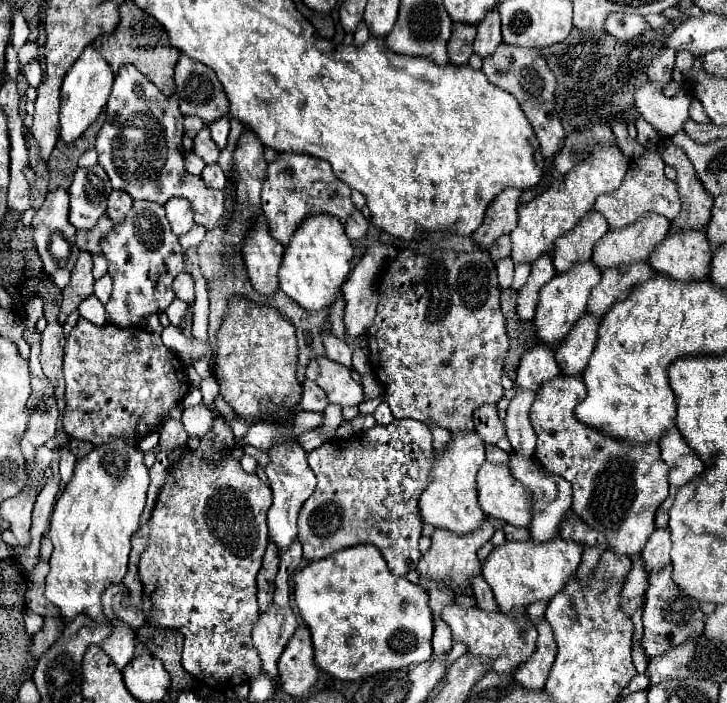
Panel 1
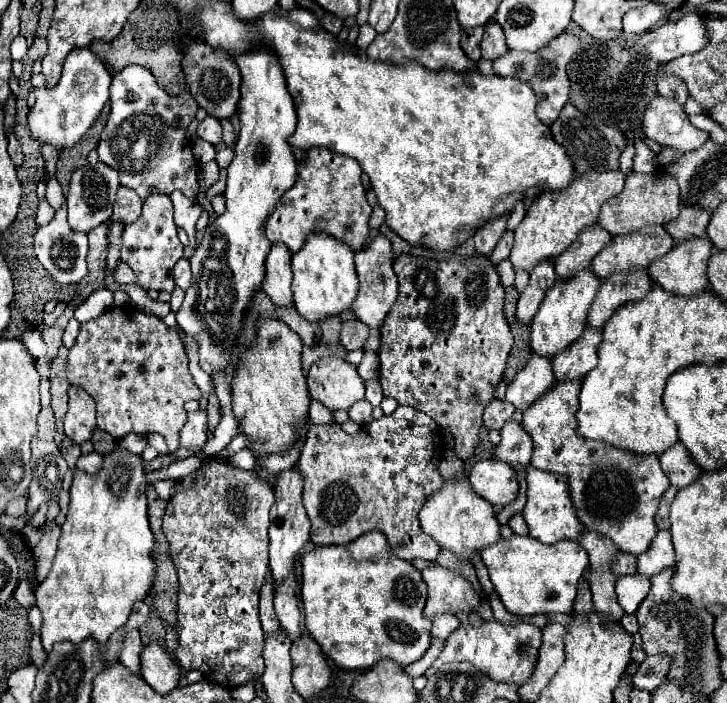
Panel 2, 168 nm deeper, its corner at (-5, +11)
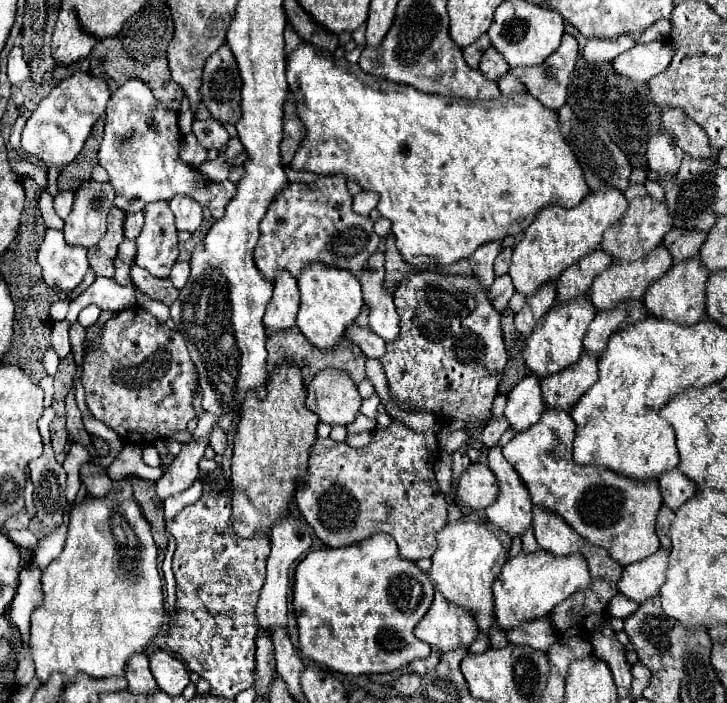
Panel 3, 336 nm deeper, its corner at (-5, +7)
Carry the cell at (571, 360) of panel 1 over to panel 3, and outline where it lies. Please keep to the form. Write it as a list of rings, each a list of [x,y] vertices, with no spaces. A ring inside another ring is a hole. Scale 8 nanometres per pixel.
[[[584,352],[576,364],[546,376],[542,380],[544,402],[550,408],[570,410],[580,400],[580,396],[598,380],[596,362],[598,356]]]

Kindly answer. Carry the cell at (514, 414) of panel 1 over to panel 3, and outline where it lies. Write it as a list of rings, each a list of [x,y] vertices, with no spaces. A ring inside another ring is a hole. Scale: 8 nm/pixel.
[[[502,446],[490,448],[488,466],[500,482],[498,500],[486,510],[488,520],[508,536],[522,536],[532,520],[532,500],[528,500],[528,488],[524,488],[524,482],[516,476],[512,464],[504,460]]]

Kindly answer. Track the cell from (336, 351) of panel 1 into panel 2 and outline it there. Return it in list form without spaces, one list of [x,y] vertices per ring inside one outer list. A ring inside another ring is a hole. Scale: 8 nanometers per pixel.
[[[348,320],[342,324],[342,332],[340,332],[340,342],[342,346],[350,352],[350,350],[358,350],[364,346],[366,338],[370,334],[370,328],[360,322],[360,320]]]

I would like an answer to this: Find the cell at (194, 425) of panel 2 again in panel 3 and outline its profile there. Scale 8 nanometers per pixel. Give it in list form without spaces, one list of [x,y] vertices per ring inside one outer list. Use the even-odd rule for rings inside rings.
[[[206,438],[192,440],[182,446],[180,454],[170,462],[168,472],[156,482],[156,492],[160,500],[166,500],[168,496],[174,496],[182,490],[186,490],[200,474],[198,462],[204,456],[204,450],[208,446]]]

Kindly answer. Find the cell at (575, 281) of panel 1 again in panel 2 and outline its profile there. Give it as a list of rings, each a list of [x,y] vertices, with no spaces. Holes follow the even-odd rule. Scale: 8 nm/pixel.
[[[582,270],[572,280],[566,280],[566,282],[558,280],[558,284],[546,292],[546,296],[530,324],[532,352],[538,356],[552,358],[558,352],[566,350],[572,342],[576,342],[586,328],[586,316],[588,316],[590,304],[596,298],[598,288],[600,288],[600,280],[590,270]]]

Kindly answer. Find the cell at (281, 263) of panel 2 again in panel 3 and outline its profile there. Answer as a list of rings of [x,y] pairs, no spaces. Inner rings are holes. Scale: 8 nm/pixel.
[[[278,272],[274,280],[274,294],[264,316],[266,328],[270,332],[294,328],[298,304],[300,304],[300,296],[298,296],[296,280],[292,278],[290,272]]]

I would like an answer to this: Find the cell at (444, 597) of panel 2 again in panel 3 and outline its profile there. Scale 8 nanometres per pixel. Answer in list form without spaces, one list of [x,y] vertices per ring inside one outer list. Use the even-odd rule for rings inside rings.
[[[436,588],[434,602],[426,616],[418,622],[414,634],[442,654],[460,644],[468,646],[478,636],[478,630],[472,610],[460,608],[458,604],[448,604]]]

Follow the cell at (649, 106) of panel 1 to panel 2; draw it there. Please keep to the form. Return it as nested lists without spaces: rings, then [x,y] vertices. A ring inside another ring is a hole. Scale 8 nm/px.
[[[656,96],[644,114],[644,134],[660,146],[680,152],[700,148],[708,140],[704,130],[690,124],[684,108],[676,100],[662,100],[662,96]]]

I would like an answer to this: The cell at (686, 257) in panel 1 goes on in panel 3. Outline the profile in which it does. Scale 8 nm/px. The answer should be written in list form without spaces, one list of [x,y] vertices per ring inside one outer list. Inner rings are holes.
[[[688,258],[684,262],[676,262],[660,280],[654,280],[644,294],[644,304],[652,316],[668,318],[678,324],[694,324],[704,316],[706,308],[706,280],[708,268],[700,258]]]

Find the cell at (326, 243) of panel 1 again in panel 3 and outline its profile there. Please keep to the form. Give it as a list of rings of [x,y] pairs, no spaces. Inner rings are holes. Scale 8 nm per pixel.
[[[308,264],[308,268],[298,276],[298,288],[300,310],[296,324],[300,332],[308,338],[308,342],[312,342],[320,350],[334,348],[342,340],[346,326],[354,322],[362,310],[364,302],[358,278],[340,268],[328,268],[326,264]]]

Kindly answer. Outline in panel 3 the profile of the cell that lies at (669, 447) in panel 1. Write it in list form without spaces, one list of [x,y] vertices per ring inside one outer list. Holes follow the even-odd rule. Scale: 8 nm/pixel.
[[[672,468],[666,474],[662,474],[658,482],[660,482],[662,500],[672,510],[678,510],[686,500],[690,500],[696,494],[696,484],[688,480],[678,468]]]

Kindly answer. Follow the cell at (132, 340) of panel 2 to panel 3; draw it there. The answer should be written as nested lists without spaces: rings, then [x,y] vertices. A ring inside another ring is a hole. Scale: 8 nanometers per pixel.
[[[140,306],[122,310],[104,324],[100,336],[96,338],[96,348],[92,348],[82,360],[82,386],[86,390],[86,406],[96,420],[112,428],[122,440],[154,444],[156,440],[166,438],[172,432],[186,430],[188,422],[196,416],[192,404],[196,396],[196,382],[192,370],[194,364],[180,332],[170,330],[166,324],[160,324],[150,312]]]

